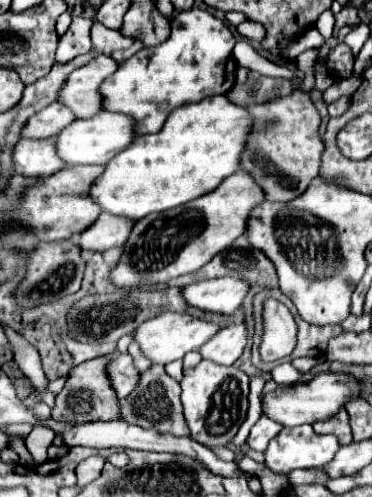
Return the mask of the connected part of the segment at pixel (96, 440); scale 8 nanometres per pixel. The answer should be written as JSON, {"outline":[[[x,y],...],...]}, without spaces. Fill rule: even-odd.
{"outline":[[[109,421],[109,423],[89,423],[89,425],[79,425],[79,427],[67,427],[61,429],[61,435],[65,439],[67,447],[75,447],[75,445],[85,445],[85,447],[117,447],[117,449],[143,449],[143,451],[157,451],[157,453],[179,453],[179,455],[187,455],[193,457],[195,461],[199,461],[203,467],[207,465],[209,469],[213,469],[215,475],[219,477],[229,477],[229,479],[239,479],[239,471],[235,469],[233,463],[227,463],[223,459],[219,459],[211,449],[199,445],[197,441],[193,441],[191,437],[173,437],[169,433],[157,433],[155,429],[139,429],[135,425],[129,425],[125,421]]]}

